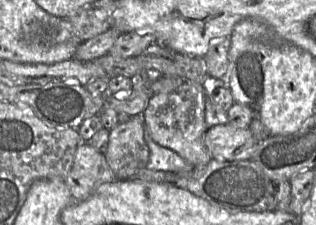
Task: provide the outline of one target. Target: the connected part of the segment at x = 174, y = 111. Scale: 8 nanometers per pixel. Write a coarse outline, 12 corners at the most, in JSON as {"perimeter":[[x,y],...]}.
{"perimeter":[[202,83],[153,95],[143,113],[153,141],[194,167],[205,145]]}

